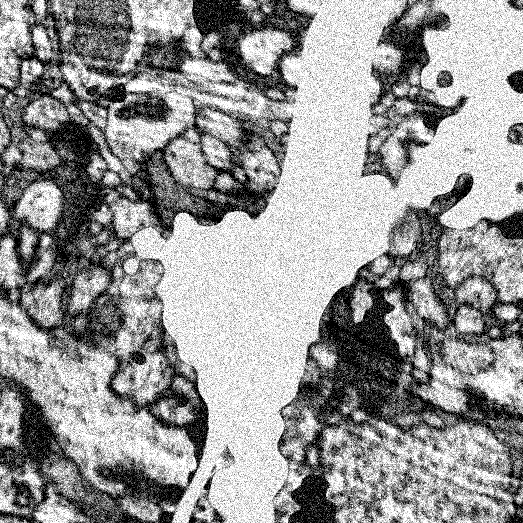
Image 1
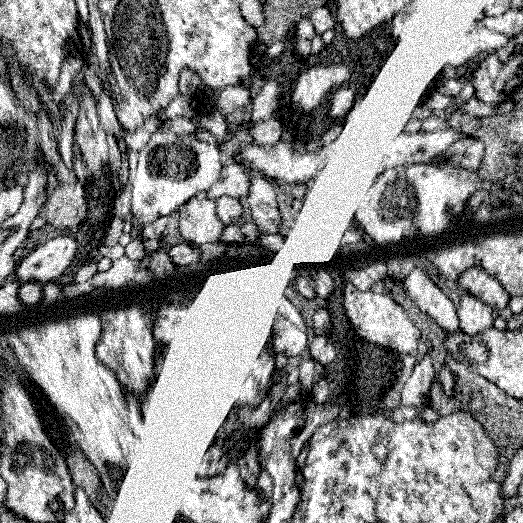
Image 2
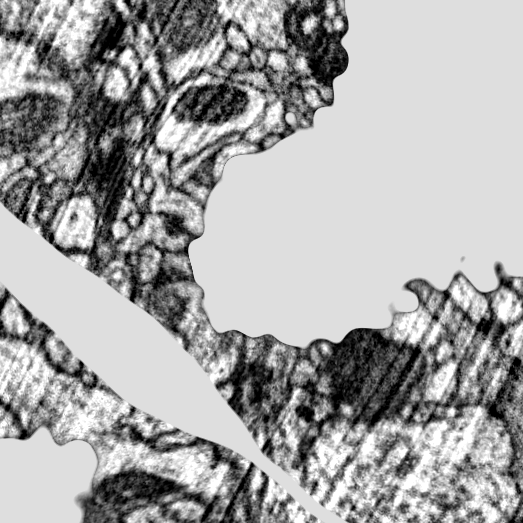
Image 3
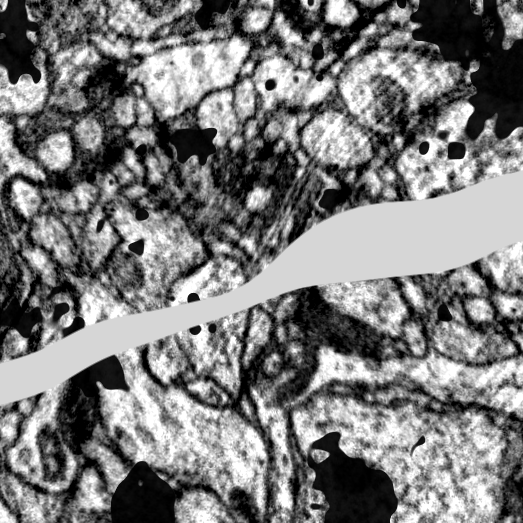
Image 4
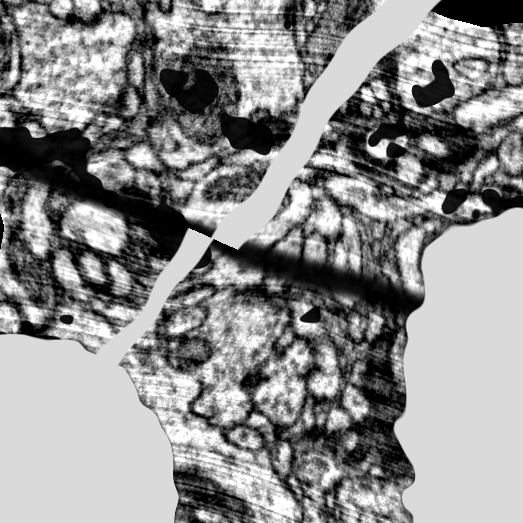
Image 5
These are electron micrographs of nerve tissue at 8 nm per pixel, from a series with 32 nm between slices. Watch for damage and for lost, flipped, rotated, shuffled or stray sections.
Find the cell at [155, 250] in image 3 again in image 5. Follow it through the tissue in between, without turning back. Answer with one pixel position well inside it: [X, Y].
[184, 321]

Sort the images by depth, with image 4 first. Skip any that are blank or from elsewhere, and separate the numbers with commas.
4, 1, 5, 2, 3

